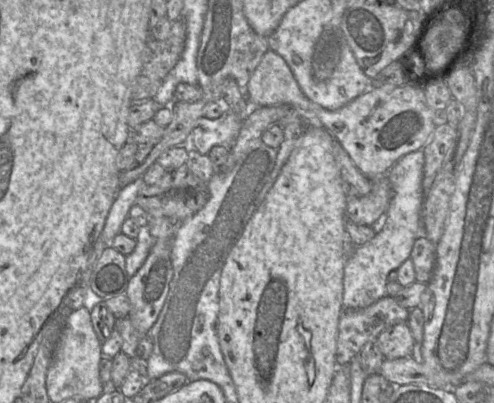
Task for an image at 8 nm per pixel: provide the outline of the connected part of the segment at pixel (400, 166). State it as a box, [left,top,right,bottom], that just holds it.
[343,149,424,308]

